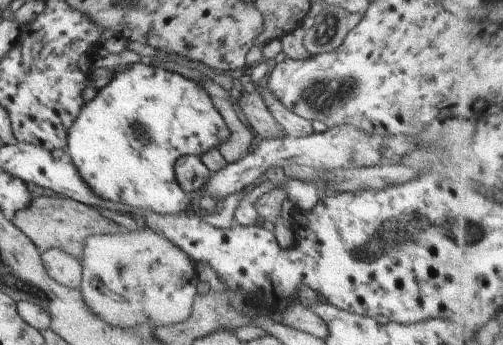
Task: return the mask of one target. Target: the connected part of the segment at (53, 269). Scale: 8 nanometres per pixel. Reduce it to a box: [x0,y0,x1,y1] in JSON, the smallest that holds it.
[41,248,83,290]

